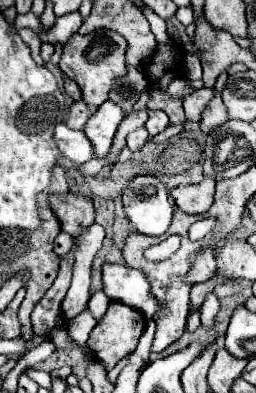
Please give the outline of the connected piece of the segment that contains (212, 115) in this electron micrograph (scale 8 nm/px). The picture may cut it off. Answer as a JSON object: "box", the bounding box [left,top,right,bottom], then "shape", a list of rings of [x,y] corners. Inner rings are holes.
{"box":[201,94,229,133],"shape":[[[216,94],[215,97],[213,97],[213,101],[207,105],[207,109],[203,111],[201,129],[203,129],[205,133],[211,133],[215,127],[223,125],[227,119],[229,119],[229,115],[227,115],[227,111],[225,111],[225,107],[223,107],[223,101],[221,101],[219,94]]]}

